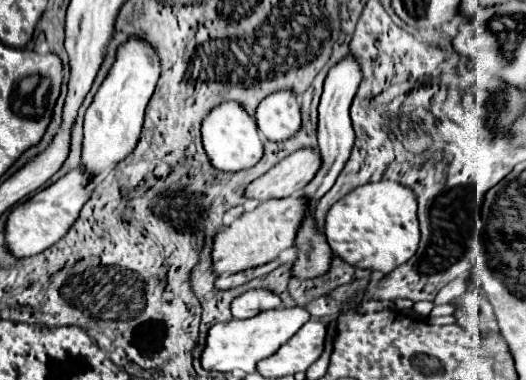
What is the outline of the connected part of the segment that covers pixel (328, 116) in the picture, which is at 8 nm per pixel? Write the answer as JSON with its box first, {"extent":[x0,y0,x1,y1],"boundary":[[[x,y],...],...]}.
{"extent":[303,55,361,203],"boundary":[[[347,55],[335,67],[331,67],[325,79],[325,89],[323,89],[321,103],[319,103],[319,151],[321,151],[323,165],[317,177],[305,187],[305,193],[303,193],[309,201],[313,199],[313,203],[317,203],[333,187],[337,175],[341,173],[353,149],[355,135],[353,135],[353,127],[349,119],[349,107],[351,107],[353,95],[357,93],[359,83],[361,83],[361,67],[357,67],[357,59],[353,59],[353,55]]]}

